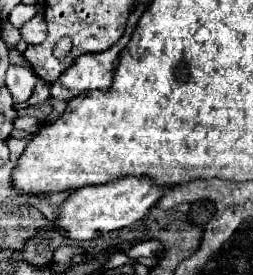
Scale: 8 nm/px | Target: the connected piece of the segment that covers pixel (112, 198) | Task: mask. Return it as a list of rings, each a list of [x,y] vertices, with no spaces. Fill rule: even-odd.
[[[125,176],[101,186],[85,186],[69,194],[69,198],[59,206],[57,218],[55,218],[55,228],[65,230],[67,238],[71,240],[93,240],[99,238],[107,232],[131,226],[133,222],[141,220],[163,196],[167,188],[149,182],[149,178],[133,178]]]

